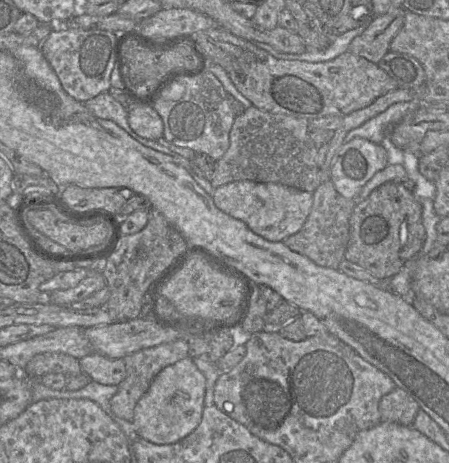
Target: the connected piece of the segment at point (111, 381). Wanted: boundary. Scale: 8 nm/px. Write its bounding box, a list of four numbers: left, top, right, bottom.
[79,353,126,385]

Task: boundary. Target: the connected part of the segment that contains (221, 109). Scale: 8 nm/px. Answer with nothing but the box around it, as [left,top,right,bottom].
[153,70,236,161]

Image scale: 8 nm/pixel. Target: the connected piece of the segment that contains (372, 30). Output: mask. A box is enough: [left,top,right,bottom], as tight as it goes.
[349,7,405,64]

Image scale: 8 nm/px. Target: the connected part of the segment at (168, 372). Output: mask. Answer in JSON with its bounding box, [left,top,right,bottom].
[132,357,205,445]

